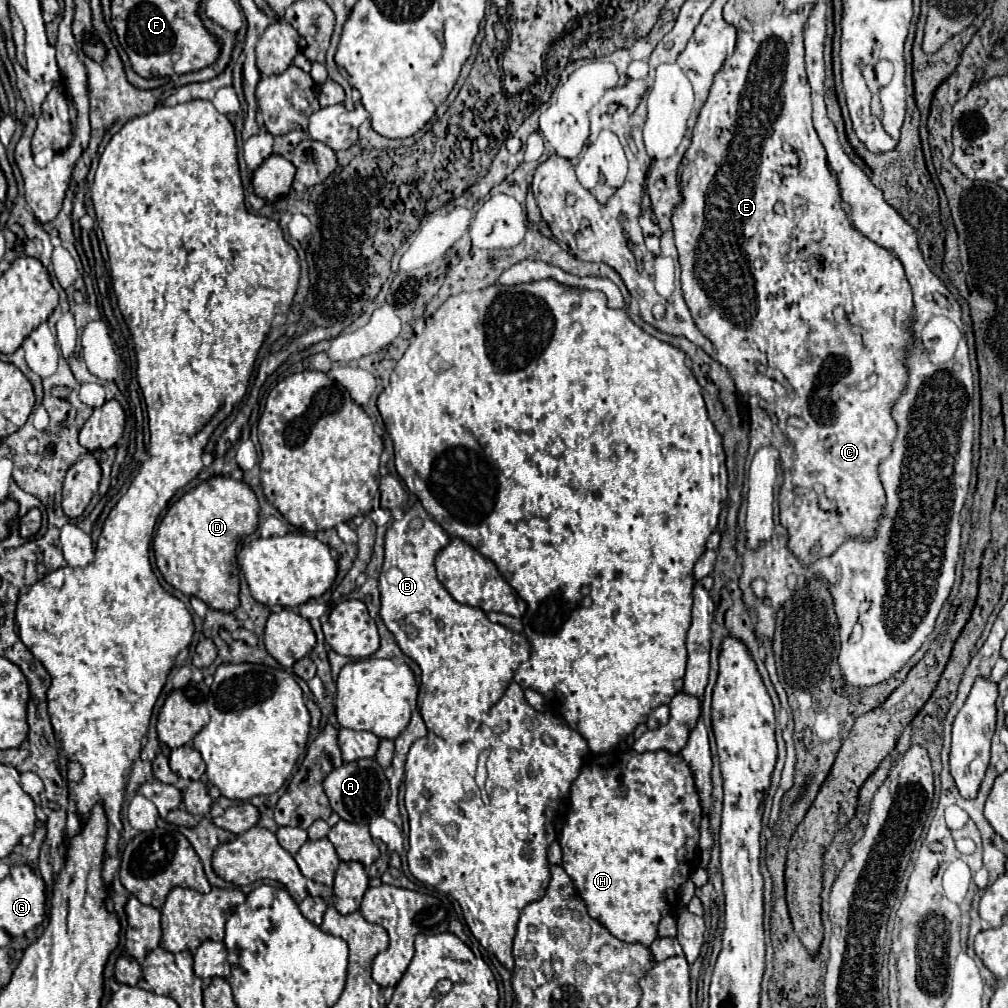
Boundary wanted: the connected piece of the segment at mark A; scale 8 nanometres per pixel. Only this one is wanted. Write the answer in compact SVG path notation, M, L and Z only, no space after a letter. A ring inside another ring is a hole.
M363 758L335 768L325 778L323 790L331 802L333 812L337 812L339 818L347 822L357 822L357 824L369 824L375 816L383 812L383 804L389 796L389 782L375 758Z

